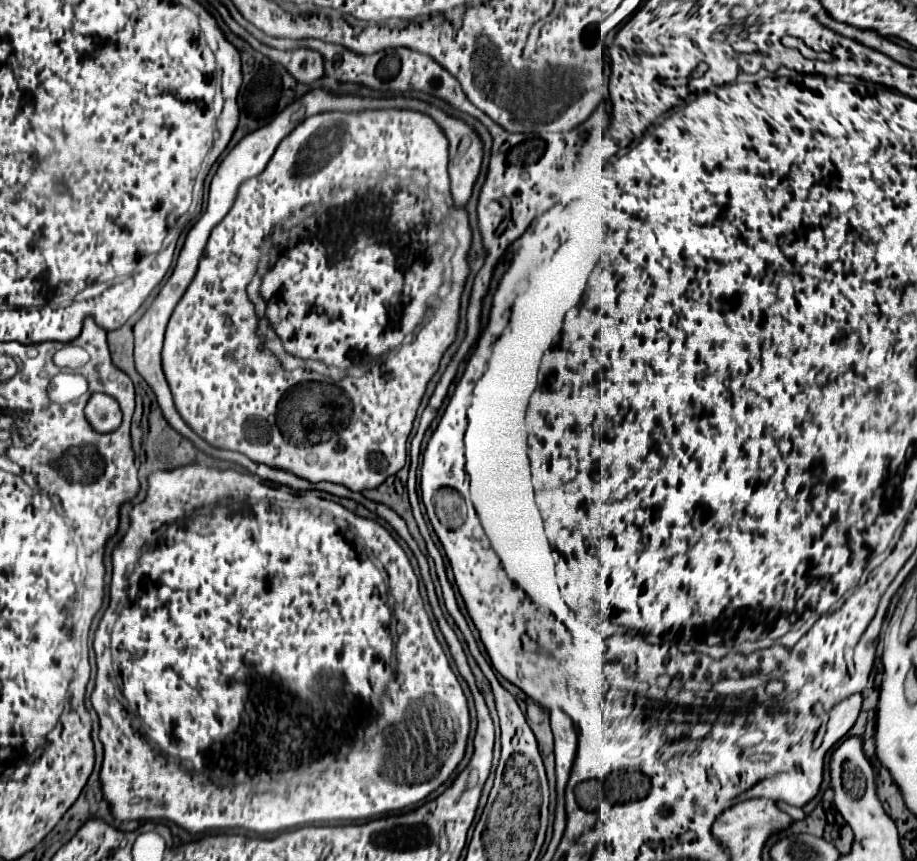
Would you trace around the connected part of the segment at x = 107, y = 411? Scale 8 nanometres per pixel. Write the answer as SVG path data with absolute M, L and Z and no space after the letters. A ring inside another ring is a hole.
M93 394L85 406L85 418L97 432L113 432L121 422L121 408L107 394Z

